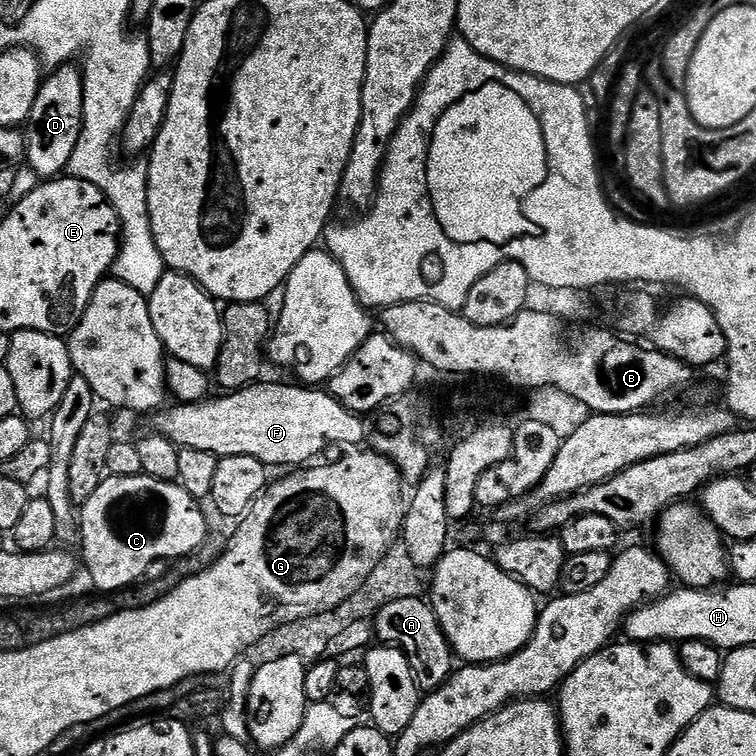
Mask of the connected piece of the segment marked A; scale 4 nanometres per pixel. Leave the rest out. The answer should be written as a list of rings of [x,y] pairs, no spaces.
[[[415,596],[390,602],[376,613],[374,625],[375,639],[381,645],[397,648],[409,660],[421,693],[427,694],[438,690],[456,671],[457,657],[448,644],[435,610],[427,599]]]

